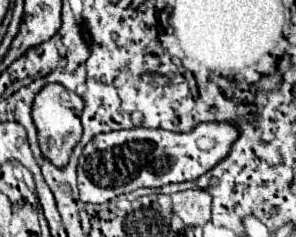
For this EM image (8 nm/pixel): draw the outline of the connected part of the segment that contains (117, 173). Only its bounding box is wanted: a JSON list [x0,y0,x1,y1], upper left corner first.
[78,122,238,204]

